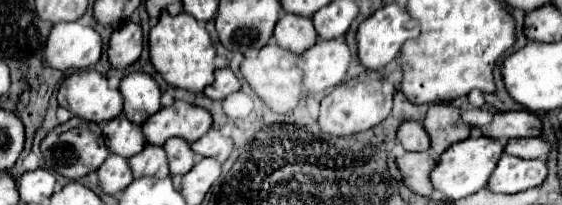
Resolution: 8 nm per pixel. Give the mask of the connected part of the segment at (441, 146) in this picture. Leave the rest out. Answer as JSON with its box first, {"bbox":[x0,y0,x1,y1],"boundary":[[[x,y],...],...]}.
{"bbox":[424,103,472,153],"boundary":[[[450,103],[432,105],[424,119],[424,127],[436,153],[444,153],[452,143],[468,139],[472,131],[472,127],[462,121],[462,111]]]}

